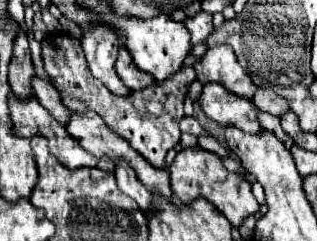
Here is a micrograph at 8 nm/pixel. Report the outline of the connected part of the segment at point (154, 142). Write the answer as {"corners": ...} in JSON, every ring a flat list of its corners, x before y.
{"corners":[[66,33,58,35,48,35,42,41,42,61,44,61,44,71,52,77,54,87,60,91,62,103,70,111,84,111,92,109,96,111,104,123,118,135,122,135,132,149,136,149,144,159,148,159,150,165,154,167,164,167,166,153,174,149,180,143,180,119,184,117,184,93,186,93,186,79,196,79,196,73,192,67,182,67,178,73,174,73,170,79,162,83,154,83,146,89,140,91,130,91,124,97,118,97,110,93,102,81,92,77,80,41,68,37]]}

